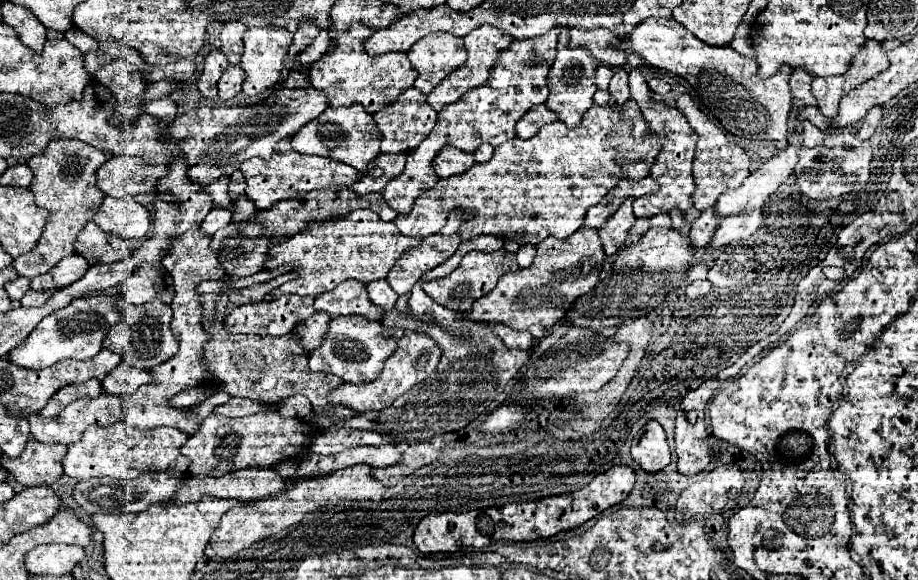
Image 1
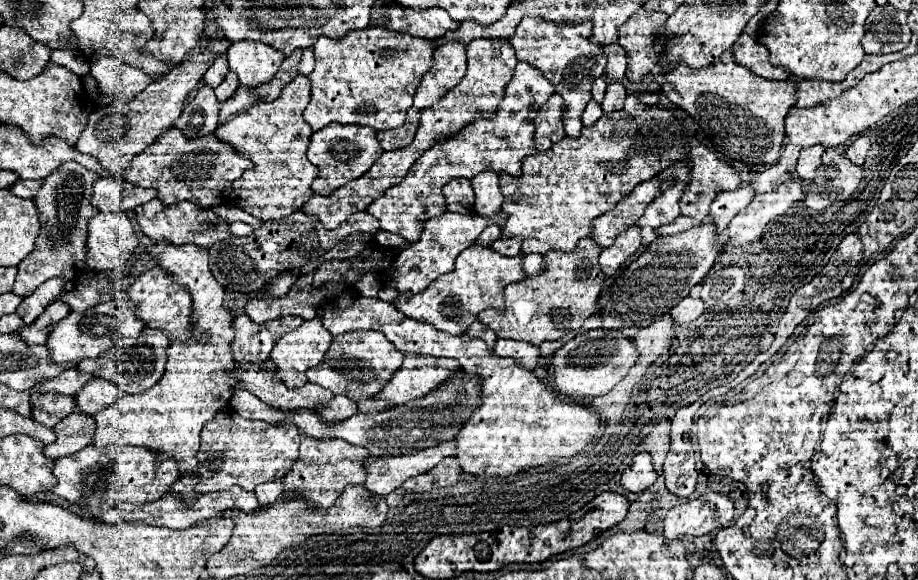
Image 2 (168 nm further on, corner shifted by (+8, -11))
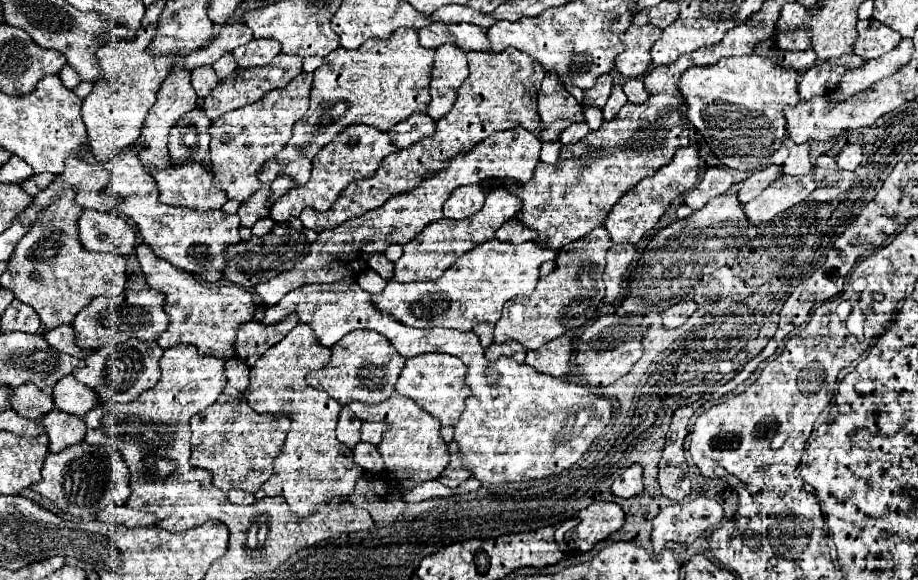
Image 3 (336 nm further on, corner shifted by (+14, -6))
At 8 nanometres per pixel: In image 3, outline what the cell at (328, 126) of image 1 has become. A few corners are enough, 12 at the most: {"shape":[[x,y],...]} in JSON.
{"shape":[[349,125],[313,159],[311,179],[271,209],[327,211],[353,179],[397,151],[389,135]]}

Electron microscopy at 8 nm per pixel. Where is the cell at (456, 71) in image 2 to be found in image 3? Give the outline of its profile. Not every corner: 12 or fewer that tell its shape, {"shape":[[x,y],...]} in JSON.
{"shape":[[437,47],[427,115],[441,119],[467,79],[465,51]]}

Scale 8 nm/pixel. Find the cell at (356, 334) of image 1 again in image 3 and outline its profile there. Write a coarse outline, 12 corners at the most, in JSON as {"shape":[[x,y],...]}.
{"shape":[[381,333],[333,345],[307,383],[343,405],[393,393],[405,357]]}

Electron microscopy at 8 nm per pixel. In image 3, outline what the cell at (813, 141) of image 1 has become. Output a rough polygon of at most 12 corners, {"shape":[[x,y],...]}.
{"shape":[[793,143],[783,173],[811,173],[811,145]]}

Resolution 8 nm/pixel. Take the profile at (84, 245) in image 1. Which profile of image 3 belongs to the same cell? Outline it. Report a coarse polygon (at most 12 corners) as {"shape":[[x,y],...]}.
{"shape":[[85,209],[77,225],[89,251],[129,255],[137,231],[121,217]]}

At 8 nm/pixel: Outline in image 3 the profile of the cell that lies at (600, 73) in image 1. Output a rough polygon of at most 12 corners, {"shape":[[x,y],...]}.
{"shape":[[611,75],[597,77],[593,89],[585,91],[589,105],[603,107],[607,103]]}

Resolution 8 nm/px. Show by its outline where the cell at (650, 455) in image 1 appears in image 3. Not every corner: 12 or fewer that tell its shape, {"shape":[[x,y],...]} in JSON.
{"shape":[[627,467],[611,485],[619,497],[643,491],[643,467]]}

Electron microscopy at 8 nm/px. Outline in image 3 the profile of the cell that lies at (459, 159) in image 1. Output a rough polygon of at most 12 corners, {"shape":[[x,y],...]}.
{"shape":[[481,185],[457,187],[443,205],[449,219],[465,219],[483,207]]}

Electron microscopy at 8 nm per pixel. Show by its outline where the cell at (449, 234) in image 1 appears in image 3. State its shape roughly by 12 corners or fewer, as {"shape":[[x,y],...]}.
{"shape":[[487,193],[467,219],[431,221],[395,261],[397,283],[437,279],[495,237],[521,199]]}

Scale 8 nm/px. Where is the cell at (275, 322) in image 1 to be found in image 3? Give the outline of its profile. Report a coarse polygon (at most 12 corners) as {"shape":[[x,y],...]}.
{"shape":[[241,323],[235,357],[249,367],[295,325],[281,323]]}

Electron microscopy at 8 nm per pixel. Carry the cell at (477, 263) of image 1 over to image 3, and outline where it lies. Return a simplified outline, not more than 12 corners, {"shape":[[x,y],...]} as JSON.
{"shape":[[491,239],[441,279],[389,281],[377,309],[471,331],[529,295],[557,253]]}

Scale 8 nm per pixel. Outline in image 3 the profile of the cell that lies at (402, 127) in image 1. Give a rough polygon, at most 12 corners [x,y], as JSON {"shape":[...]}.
{"shape":[[417,113],[387,131],[397,149],[433,135],[433,119]]}

